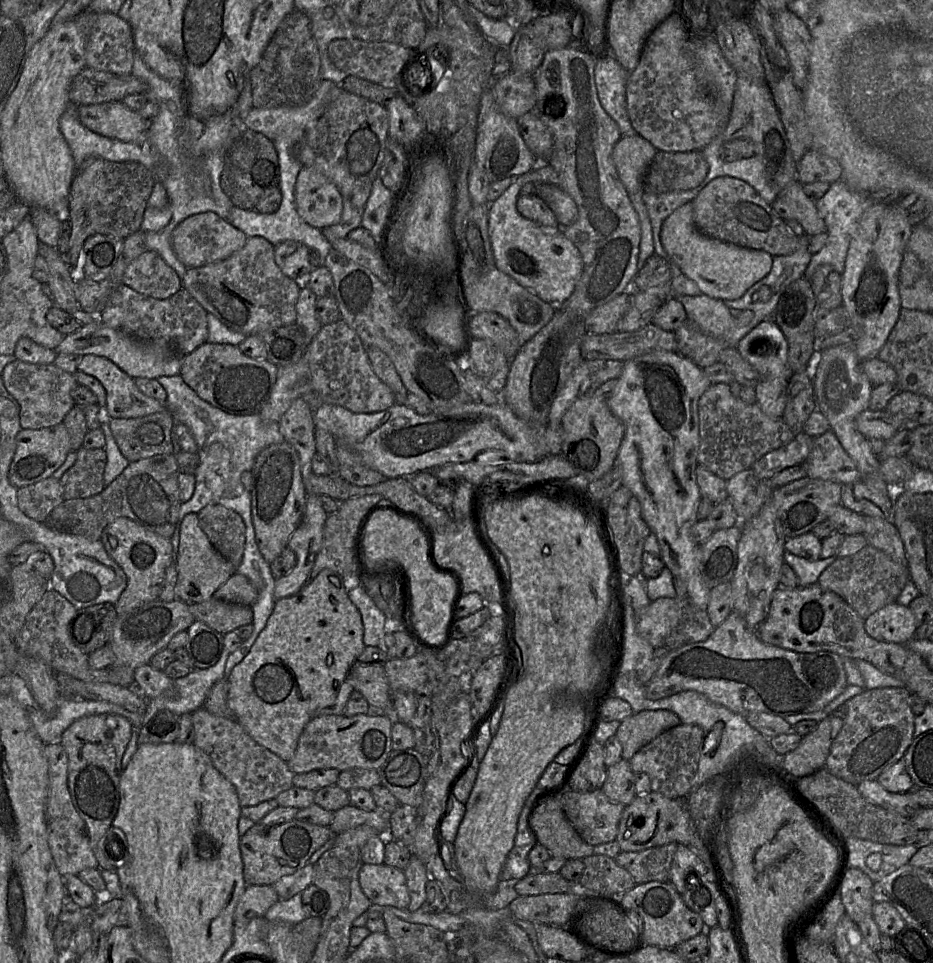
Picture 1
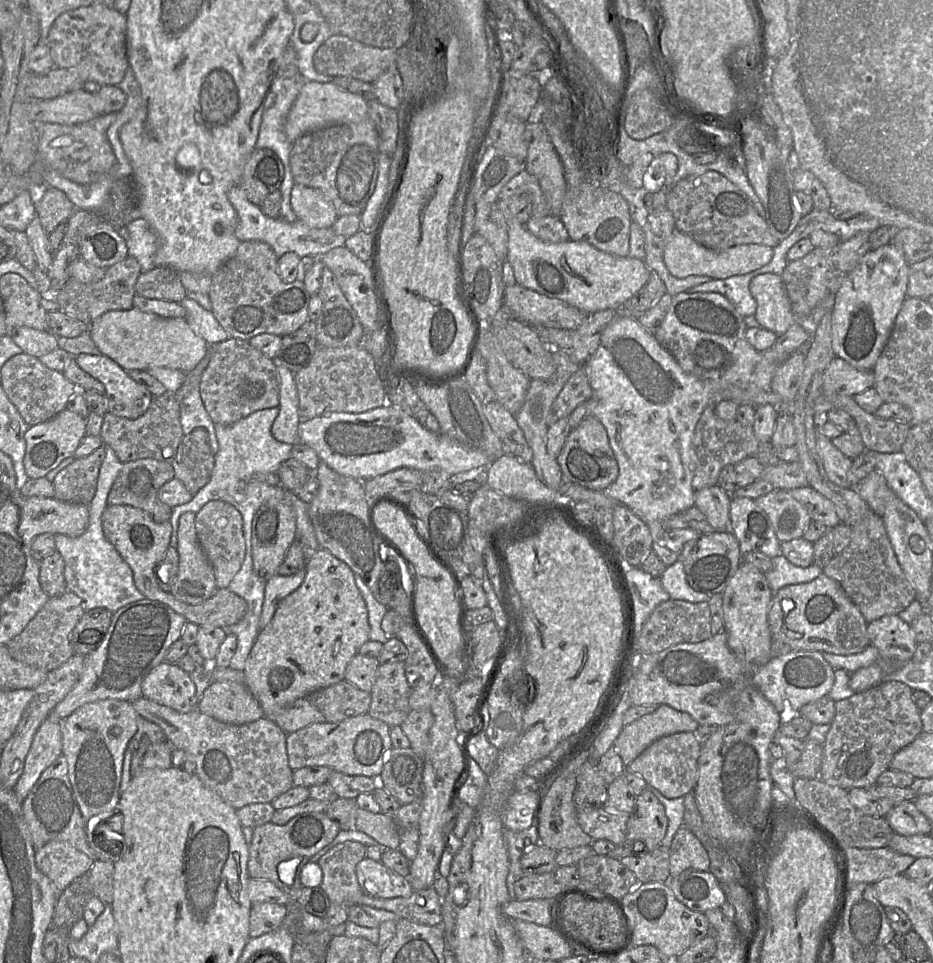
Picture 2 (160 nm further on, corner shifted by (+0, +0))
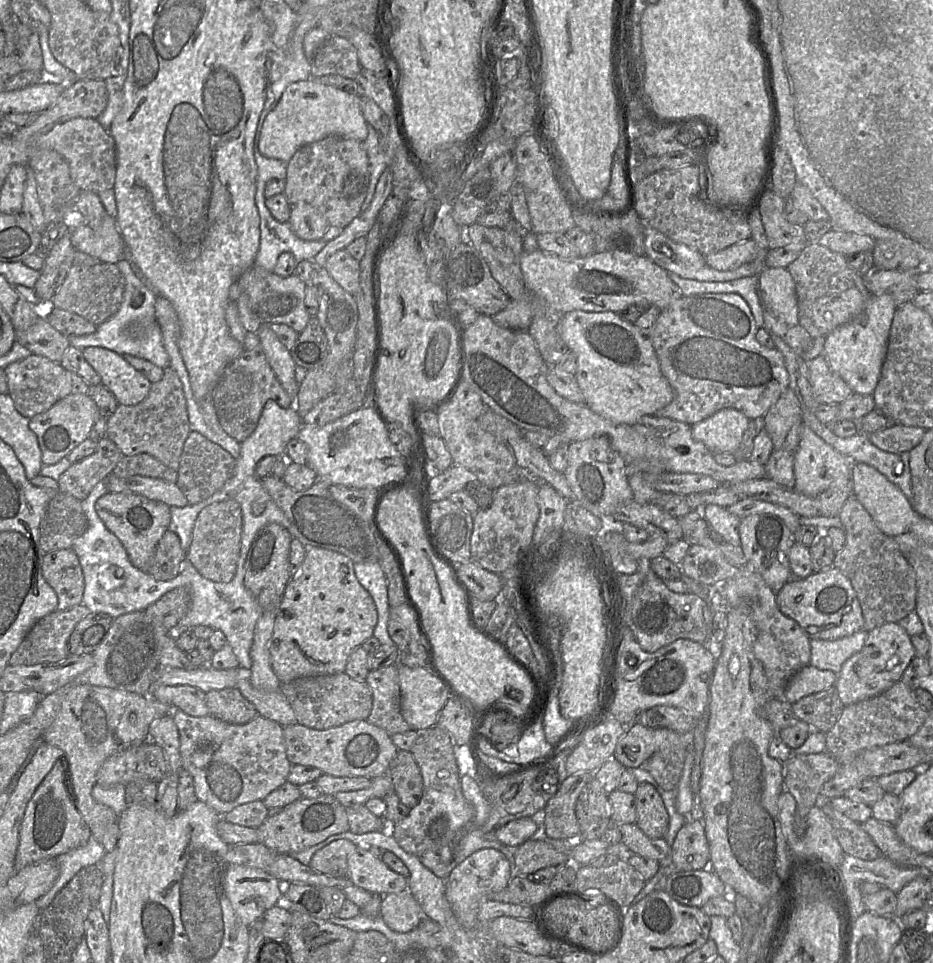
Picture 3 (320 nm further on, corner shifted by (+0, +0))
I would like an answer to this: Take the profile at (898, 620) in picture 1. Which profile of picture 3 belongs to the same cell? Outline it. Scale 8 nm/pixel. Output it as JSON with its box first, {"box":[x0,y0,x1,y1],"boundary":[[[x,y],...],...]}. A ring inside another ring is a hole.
{"box":[835,623,915,706],"boundary":[[[885,623],[868,632],[862,649],[842,665],[835,687],[844,706],[879,695],[900,681],[915,657],[911,636],[898,623]]]}

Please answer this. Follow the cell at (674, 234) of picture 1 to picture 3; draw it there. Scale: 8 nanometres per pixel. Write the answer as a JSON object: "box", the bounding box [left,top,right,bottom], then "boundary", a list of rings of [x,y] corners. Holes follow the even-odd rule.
{"box":[705,239,756,271],"boundary":[[[748,239],[718,252],[705,255],[705,262],[713,269],[727,271],[750,263],[755,255],[756,244],[753,240]]]}

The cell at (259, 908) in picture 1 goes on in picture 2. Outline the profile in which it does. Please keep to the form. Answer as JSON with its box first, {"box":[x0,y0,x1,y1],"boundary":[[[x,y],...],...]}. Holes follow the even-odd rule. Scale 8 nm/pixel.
{"box":[249,902,286,937],"boundary":[[[269,902],[252,904],[249,918],[249,936],[259,937],[279,928],[286,915],[285,905]]]}

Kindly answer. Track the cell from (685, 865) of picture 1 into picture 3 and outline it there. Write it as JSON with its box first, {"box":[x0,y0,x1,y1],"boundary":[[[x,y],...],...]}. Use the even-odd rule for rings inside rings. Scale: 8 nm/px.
{"box":[671,819,709,872],"boundary":[[[701,819],[687,821],[680,828],[671,846],[671,852],[677,872],[709,868],[709,845]]]}

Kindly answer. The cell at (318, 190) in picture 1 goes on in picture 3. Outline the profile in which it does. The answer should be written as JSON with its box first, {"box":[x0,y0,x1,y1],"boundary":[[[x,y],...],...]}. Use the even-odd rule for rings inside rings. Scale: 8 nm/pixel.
{"box":[288,203,330,241],"boundary":[[[296,203],[290,208],[288,223],[297,237],[307,241],[322,239],[330,225],[321,212],[307,203]]]}

